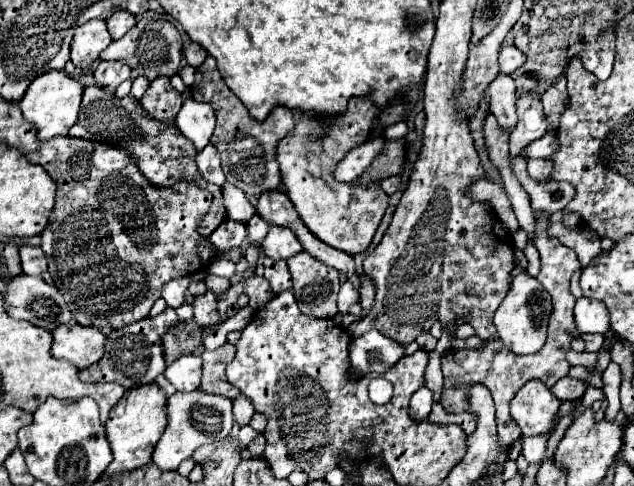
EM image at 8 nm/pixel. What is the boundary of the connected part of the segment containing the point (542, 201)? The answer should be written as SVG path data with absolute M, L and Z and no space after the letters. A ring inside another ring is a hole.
M515 158L515 160L511 160L511 166L513 166L519 182L523 184L525 192L531 198L531 208L545 210L545 212L563 210L565 204L569 204L569 200L575 196L575 188L569 182L557 182L557 180L535 182L523 168L523 162L525 160Z

